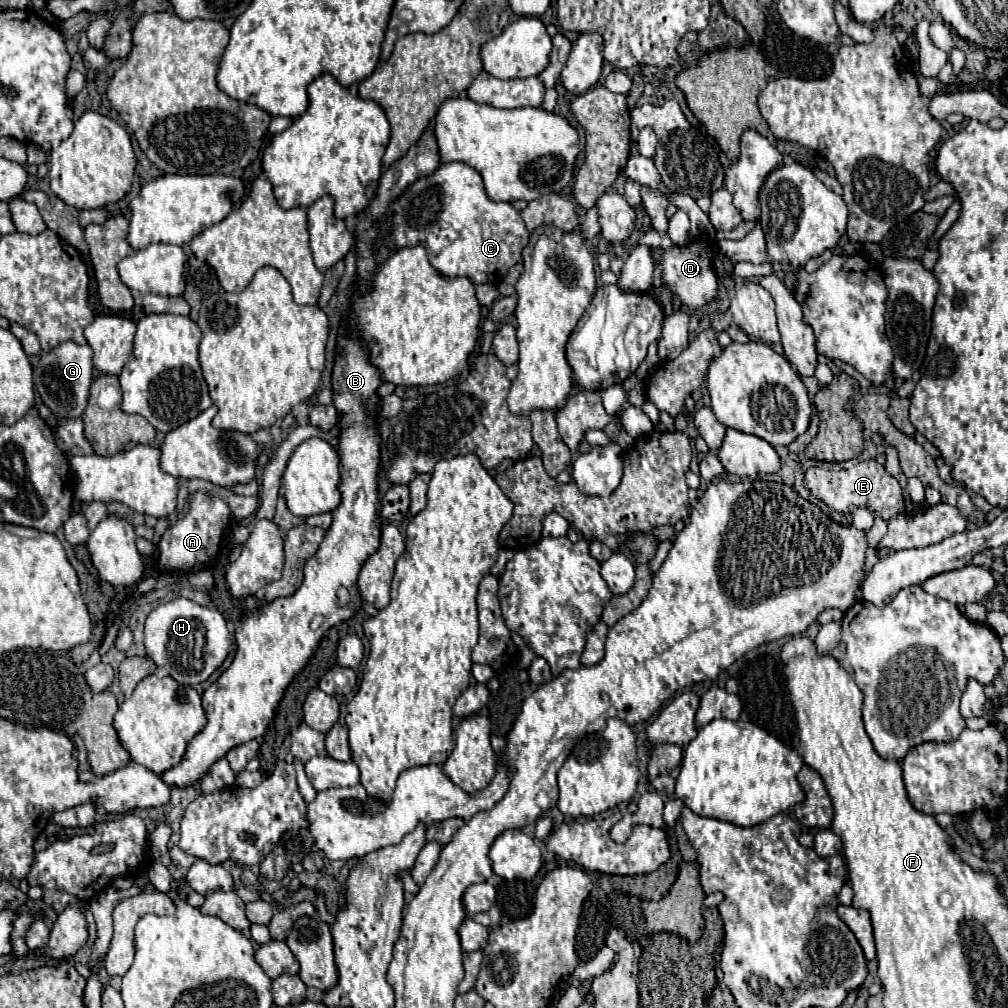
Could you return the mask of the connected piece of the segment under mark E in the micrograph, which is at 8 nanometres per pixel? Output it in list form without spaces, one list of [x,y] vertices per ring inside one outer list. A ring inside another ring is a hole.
[[[875,459],[859,461],[857,465],[853,465],[849,469],[837,469],[837,471],[809,467],[805,471],[805,487],[809,489],[809,493],[813,497],[817,497],[819,501],[823,501],[827,507],[831,507],[833,511],[837,511],[841,515],[851,515],[855,509],[863,507],[869,513],[881,517],[883,521],[889,521],[891,517],[905,511],[903,493],[901,493],[897,479],[891,477],[885,471],[885,467],[881,463],[877,463]]]

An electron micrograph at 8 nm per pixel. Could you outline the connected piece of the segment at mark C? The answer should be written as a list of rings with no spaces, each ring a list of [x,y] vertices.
[[[461,161],[443,163],[433,175],[415,181],[401,193],[399,199],[395,199],[391,211],[391,245],[397,249],[419,243],[427,245],[429,227],[433,227],[437,221],[451,223],[461,235],[463,249],[459,253],[441,251],[439,255],[429,251],[429,261],[439,273],[447,277],[465,275],[475,285],[497,283],[507,273],[507,267],[511,269],[515,263],[519,263],[519,251],[523,251],[523,247],[529,243],[529,231],[525,229],[519,211],[511,203],[491,201],[485,195],[481,175]]]

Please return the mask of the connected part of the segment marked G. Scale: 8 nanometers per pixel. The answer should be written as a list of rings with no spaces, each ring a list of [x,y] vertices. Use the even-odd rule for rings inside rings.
[[[67,341],[49,353],[41,355],[35,369],[35,387],[43,403],[59,419],[77,419],[87,409],[89,387],[93,383],[93,349],[89,345],[77,345]]]

